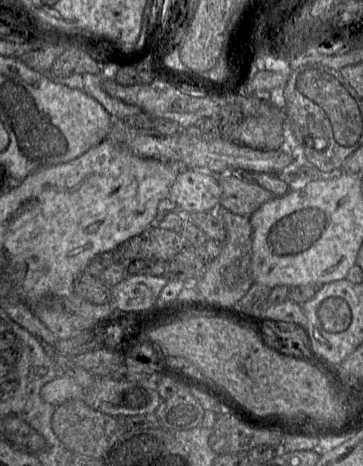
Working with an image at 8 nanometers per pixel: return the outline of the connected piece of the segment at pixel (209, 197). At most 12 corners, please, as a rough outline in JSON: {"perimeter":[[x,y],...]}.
{"perimeter":[[181,168],[167,198],[184,214],[221,211],[219,176]]}

